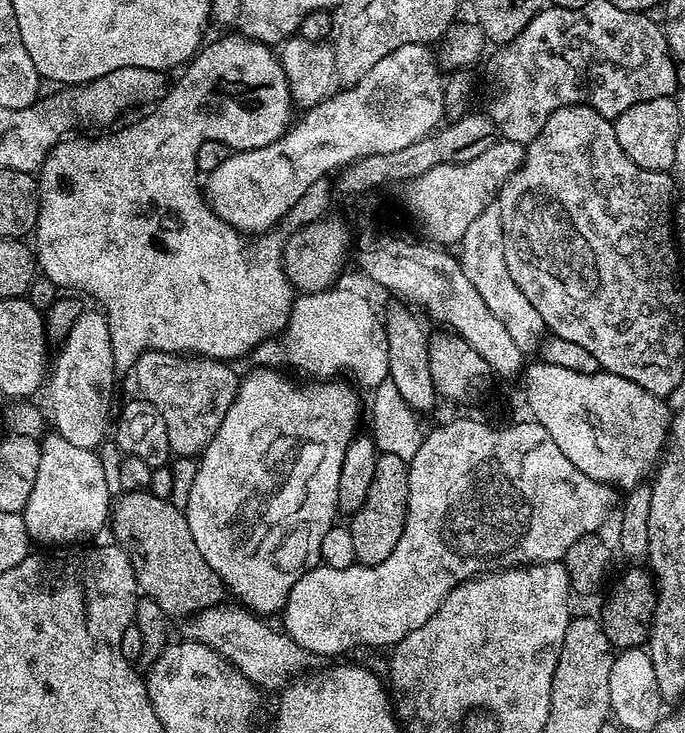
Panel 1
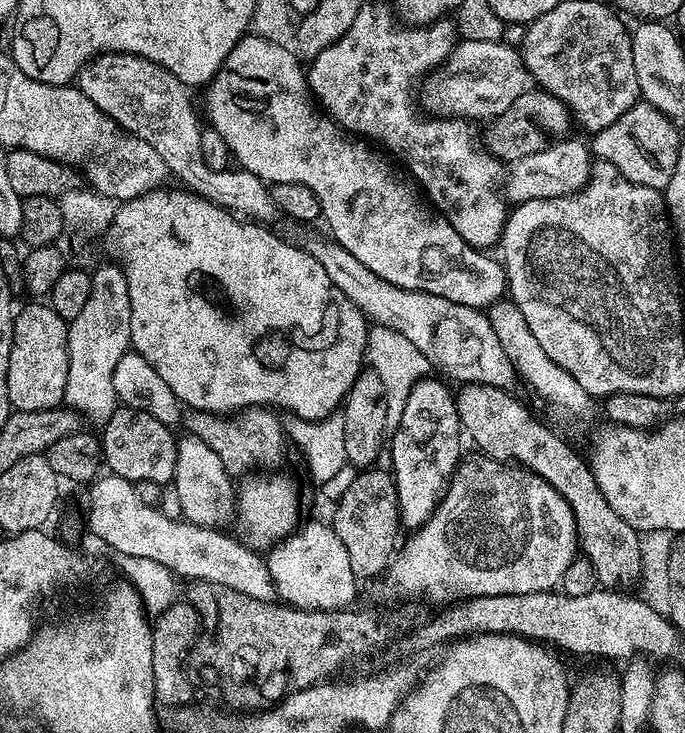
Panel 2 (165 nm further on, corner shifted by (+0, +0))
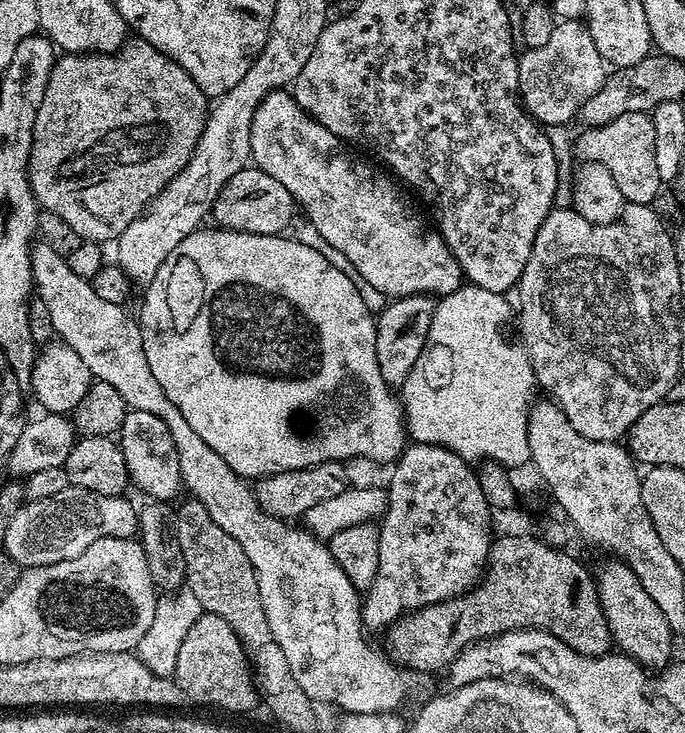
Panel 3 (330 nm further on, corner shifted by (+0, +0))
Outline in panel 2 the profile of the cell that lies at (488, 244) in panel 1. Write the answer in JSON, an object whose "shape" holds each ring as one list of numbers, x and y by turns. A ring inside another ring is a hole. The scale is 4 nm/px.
{"shape":[[501,298,487,309,487,314,488,320,494,326,494,334,498,334,498,342,502,342,504,353,516,367,517,377,523,383,525,380,546,403,553,404,554,407,561,408,580,420,590,419,593,397,588,396,586,390,582,390,582,386,578,386,578,382,574,382,574,378,566,370,562,370,562,366,558,366,558,362,550,358,550,354,546,354,546,350,542,350,538,338,530,334,530,326,526,326,526,318,522,318,518,306,512,303,511,299]]}

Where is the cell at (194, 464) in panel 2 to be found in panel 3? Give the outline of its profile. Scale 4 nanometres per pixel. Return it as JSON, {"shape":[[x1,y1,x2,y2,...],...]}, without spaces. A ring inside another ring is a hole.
{"shape":[[43,242,33,243,32,246,32,281,34,292,44,303,48,311,48,320,52,323,55,335,86,362,86,370,96,379,114,386,118,394,127,402,131,410,146,410,146,414,158,414,166,426,170,426,170,434,178,446,180,469,184,475,183,487,188,488,198,502,202,502,209,511,210,518,222,526,227,534,239,543,245,550,246,556,253,564,257,574,258,594,261,595,262,608,265,610,266,621,272,631,274,642,286,654,287,665,293,678,306,695,317,703,328,702,333,704,341,713,347,714,378,714,379,712,395,713,396,707,408,696,412,688,413,677,405,669,393,664,385,655,368,648,364,641,366,635,362,627,362,596,355,586,346,578,346,570,334,562,332,551,325,541,313,536,311,532,300,526,274,518,266,514,258,506,256,493,250,487,249,481,243,476,234,474,230,466,206,442,202,442,200,435,193,430,190,422,182,416,182,410,166,398,166,390,158,386,154,373,150,371,150,362,146,362,146,350,142,346,140,325,124,313,125,309,114,302,105,302,99,298,95,288,89,281,78,278,74,270,70,270,66,257,58,254,58,250,50,250]]}

